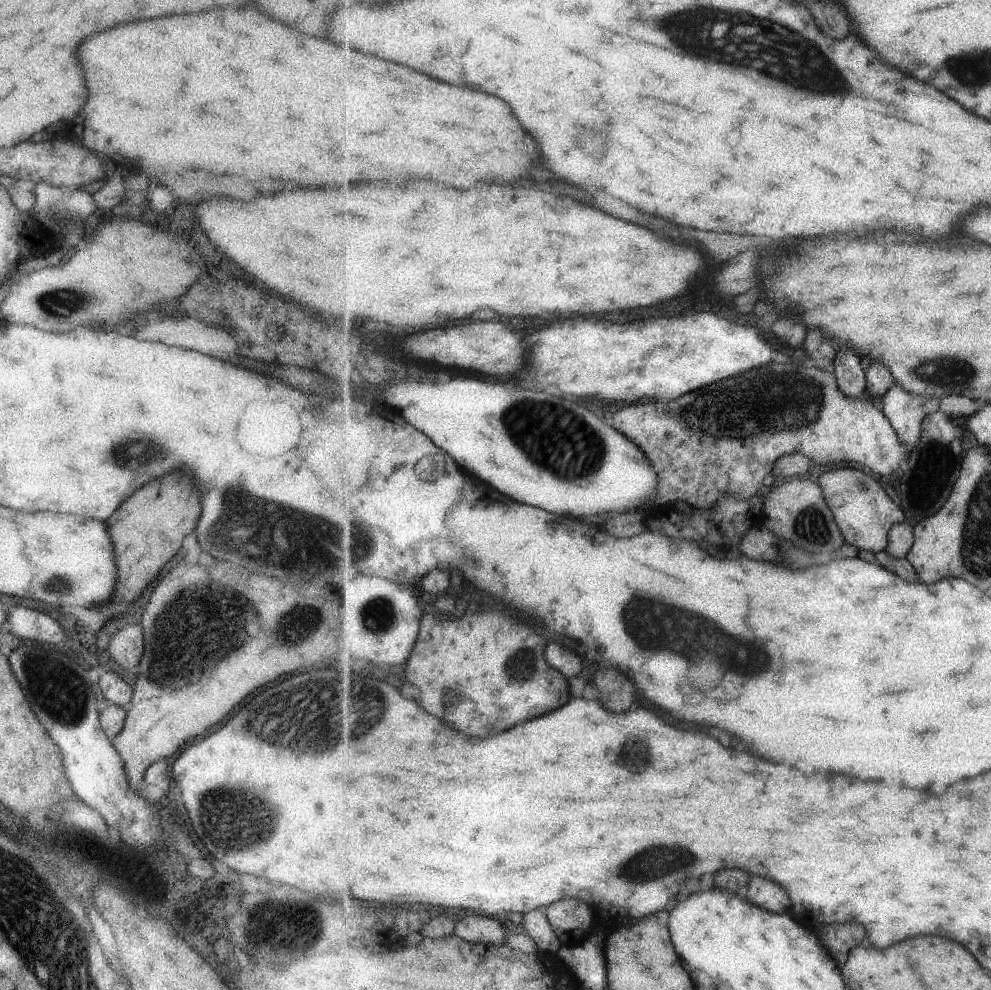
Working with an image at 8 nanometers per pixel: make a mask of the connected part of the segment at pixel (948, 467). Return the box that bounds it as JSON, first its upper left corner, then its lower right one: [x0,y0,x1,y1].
[899,409,967,527]

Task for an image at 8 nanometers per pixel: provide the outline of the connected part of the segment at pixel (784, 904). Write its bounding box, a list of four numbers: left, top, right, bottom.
[749,876,793,914]

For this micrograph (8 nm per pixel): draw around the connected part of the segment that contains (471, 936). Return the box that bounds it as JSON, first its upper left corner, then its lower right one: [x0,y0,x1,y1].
[455,913,510,946]

